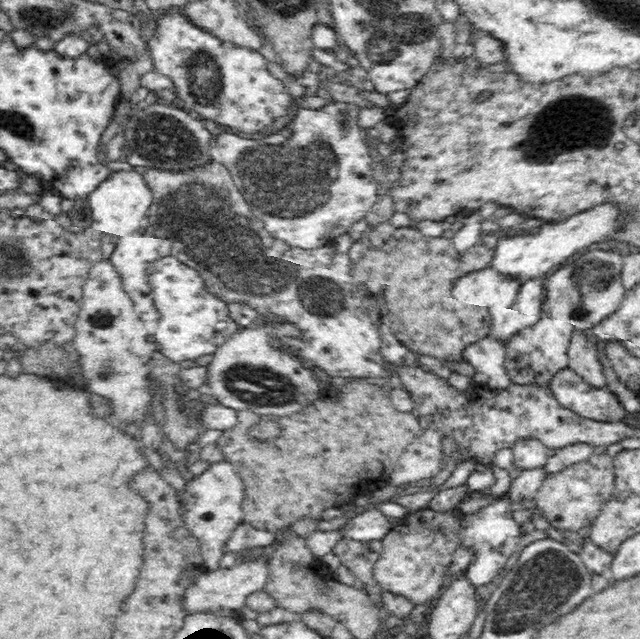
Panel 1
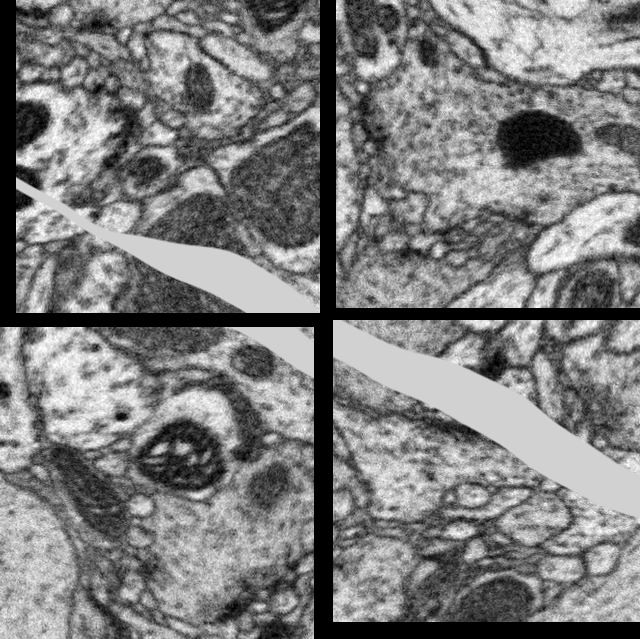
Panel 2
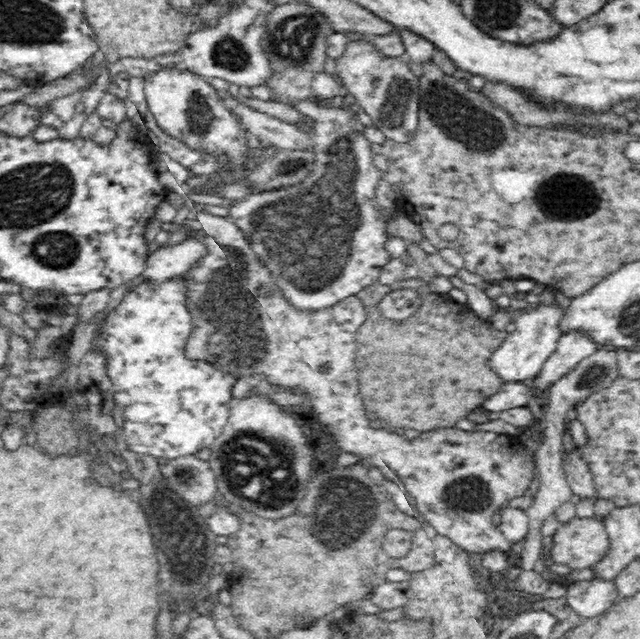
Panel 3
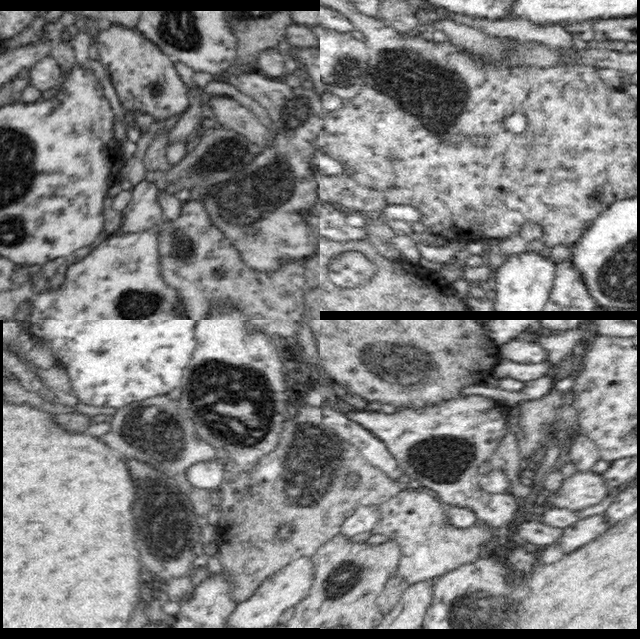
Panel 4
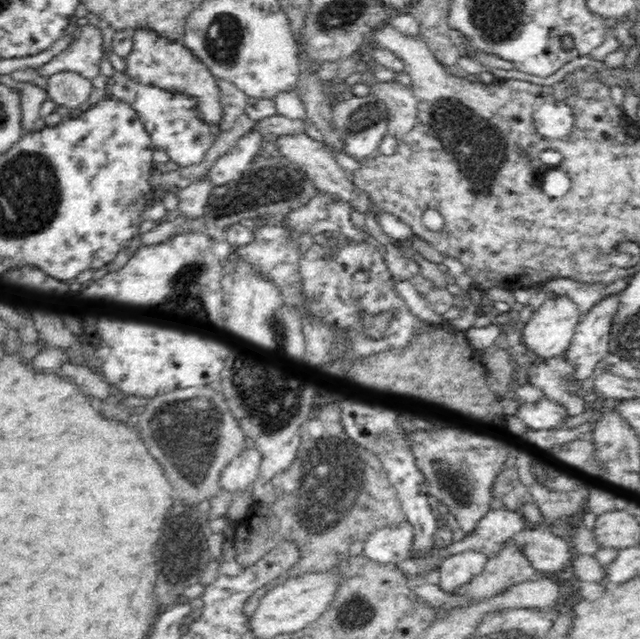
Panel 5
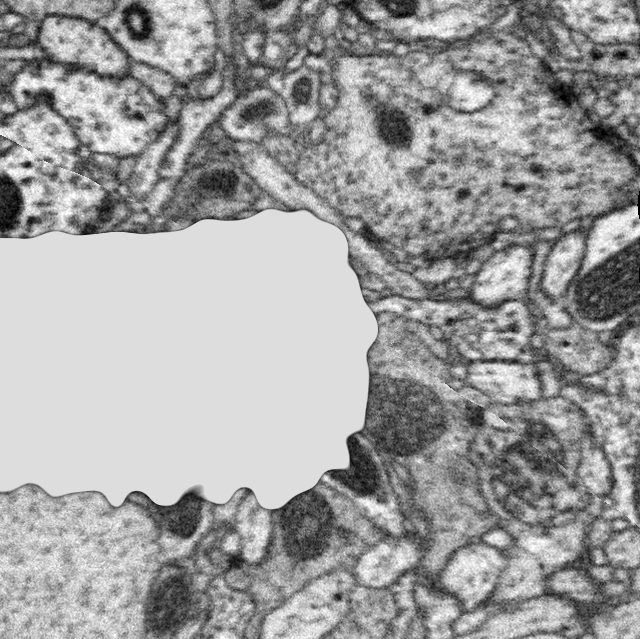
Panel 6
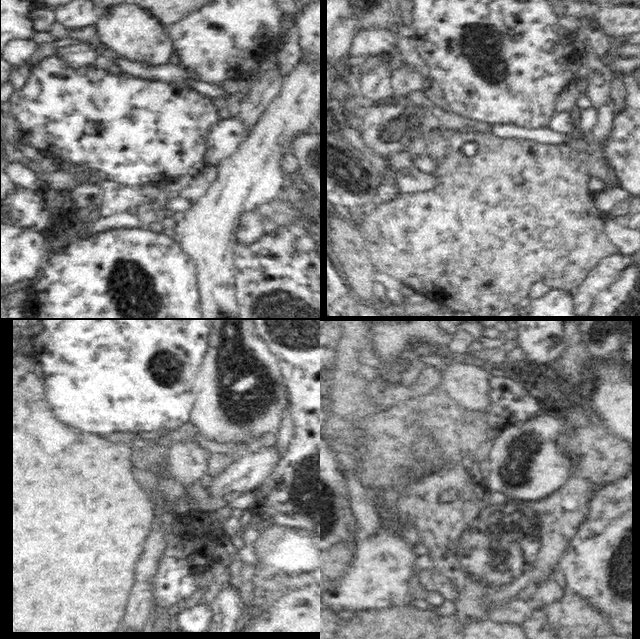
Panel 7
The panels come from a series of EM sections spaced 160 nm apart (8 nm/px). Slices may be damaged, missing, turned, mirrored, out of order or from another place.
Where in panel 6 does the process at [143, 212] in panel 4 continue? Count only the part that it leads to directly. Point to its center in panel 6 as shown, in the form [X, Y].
[147, 169]

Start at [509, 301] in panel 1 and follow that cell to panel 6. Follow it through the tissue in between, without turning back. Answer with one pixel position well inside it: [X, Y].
[504, 279]

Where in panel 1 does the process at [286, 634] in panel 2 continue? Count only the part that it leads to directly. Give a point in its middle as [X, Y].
[301, 582]

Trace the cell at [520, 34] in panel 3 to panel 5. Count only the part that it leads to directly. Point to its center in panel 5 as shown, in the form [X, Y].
[500, 12]

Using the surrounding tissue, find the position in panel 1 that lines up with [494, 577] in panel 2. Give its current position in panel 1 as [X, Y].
[546, 556]

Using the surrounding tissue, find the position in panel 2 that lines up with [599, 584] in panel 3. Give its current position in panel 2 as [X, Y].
[580, 551]

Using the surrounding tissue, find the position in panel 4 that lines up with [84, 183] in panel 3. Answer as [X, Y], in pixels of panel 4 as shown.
[36, 153]

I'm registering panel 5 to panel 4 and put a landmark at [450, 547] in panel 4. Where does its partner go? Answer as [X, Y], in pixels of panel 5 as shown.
[466, 590]

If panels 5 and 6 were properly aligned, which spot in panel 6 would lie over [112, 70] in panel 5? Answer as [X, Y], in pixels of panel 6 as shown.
[26, 68]

